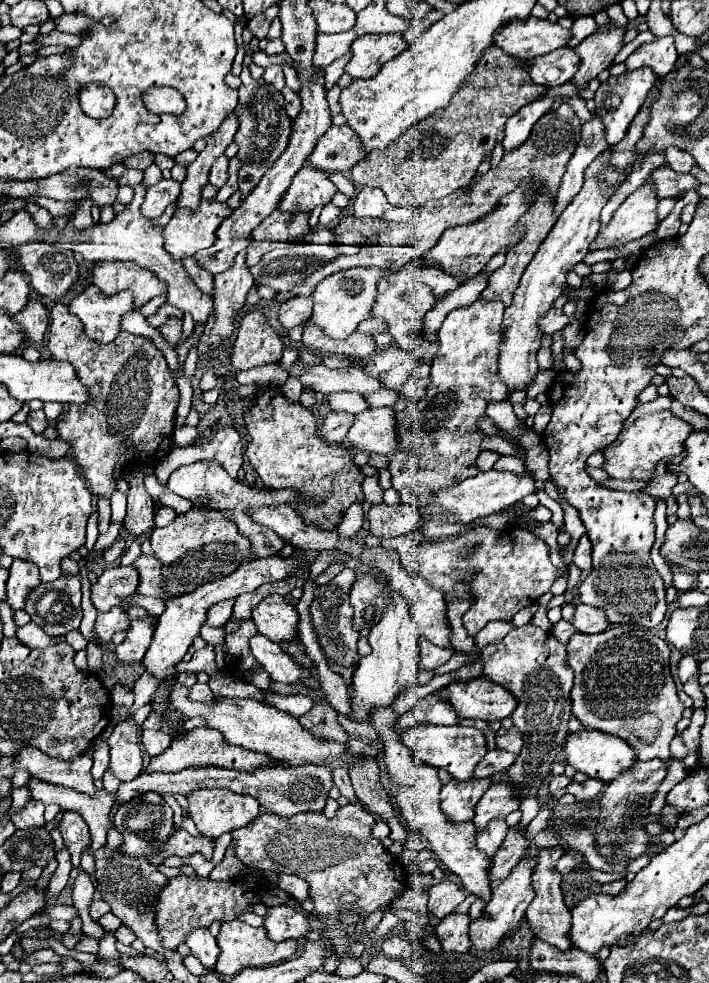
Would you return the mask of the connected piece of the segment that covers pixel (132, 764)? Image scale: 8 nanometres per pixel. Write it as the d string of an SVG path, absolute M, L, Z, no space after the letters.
M125 719L115 725L109 743L110 762L108 770L121 782L135 779L143 764L139 729L133 719Z

